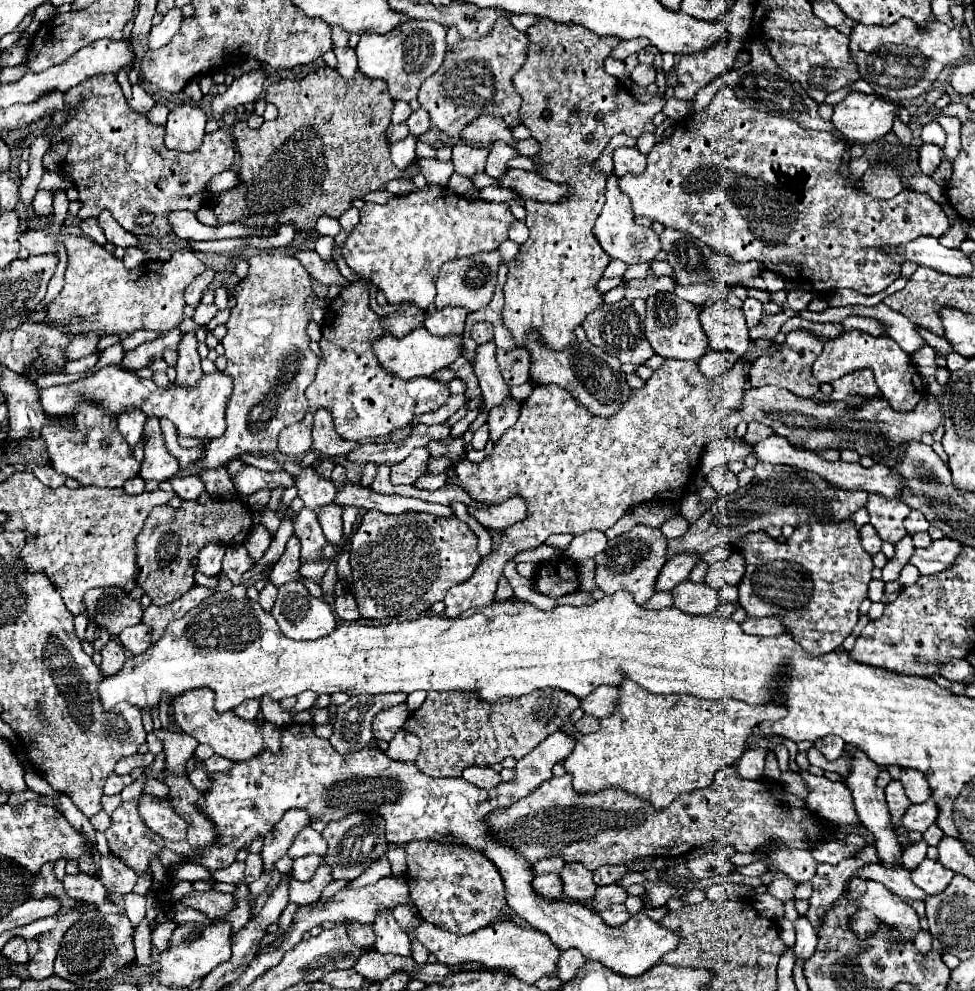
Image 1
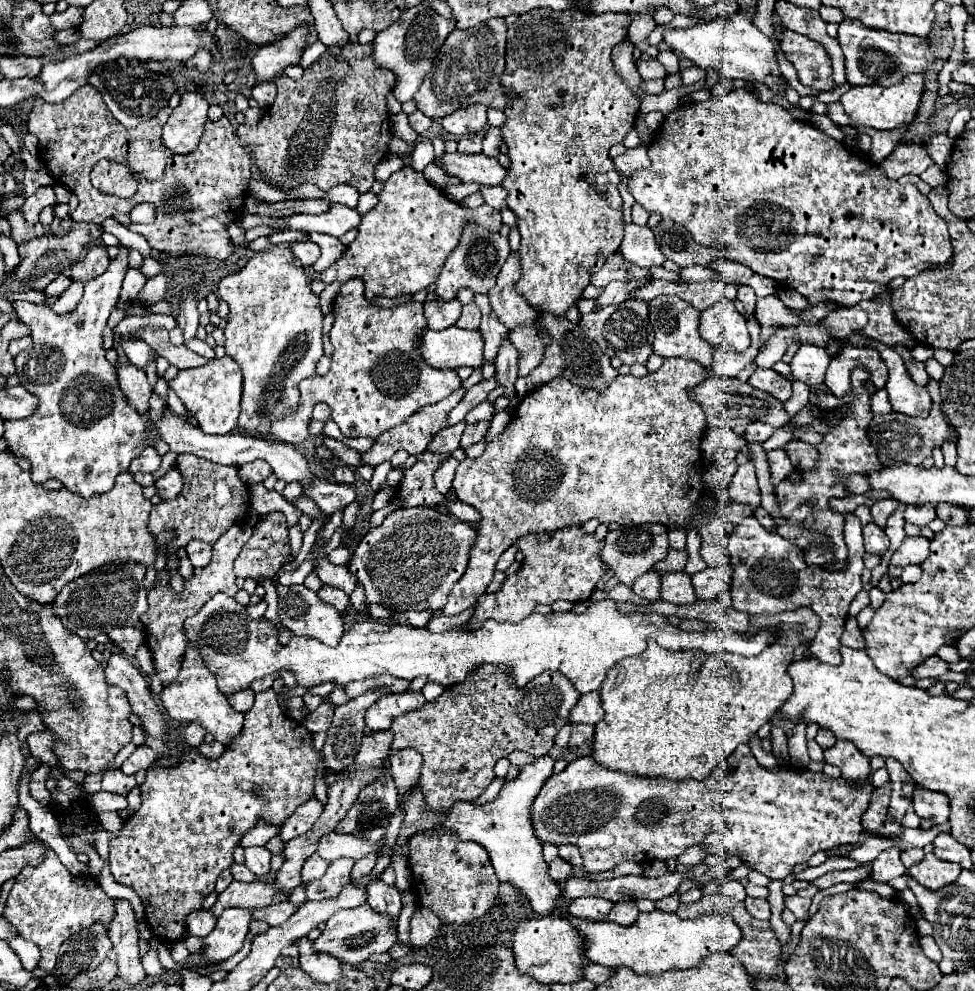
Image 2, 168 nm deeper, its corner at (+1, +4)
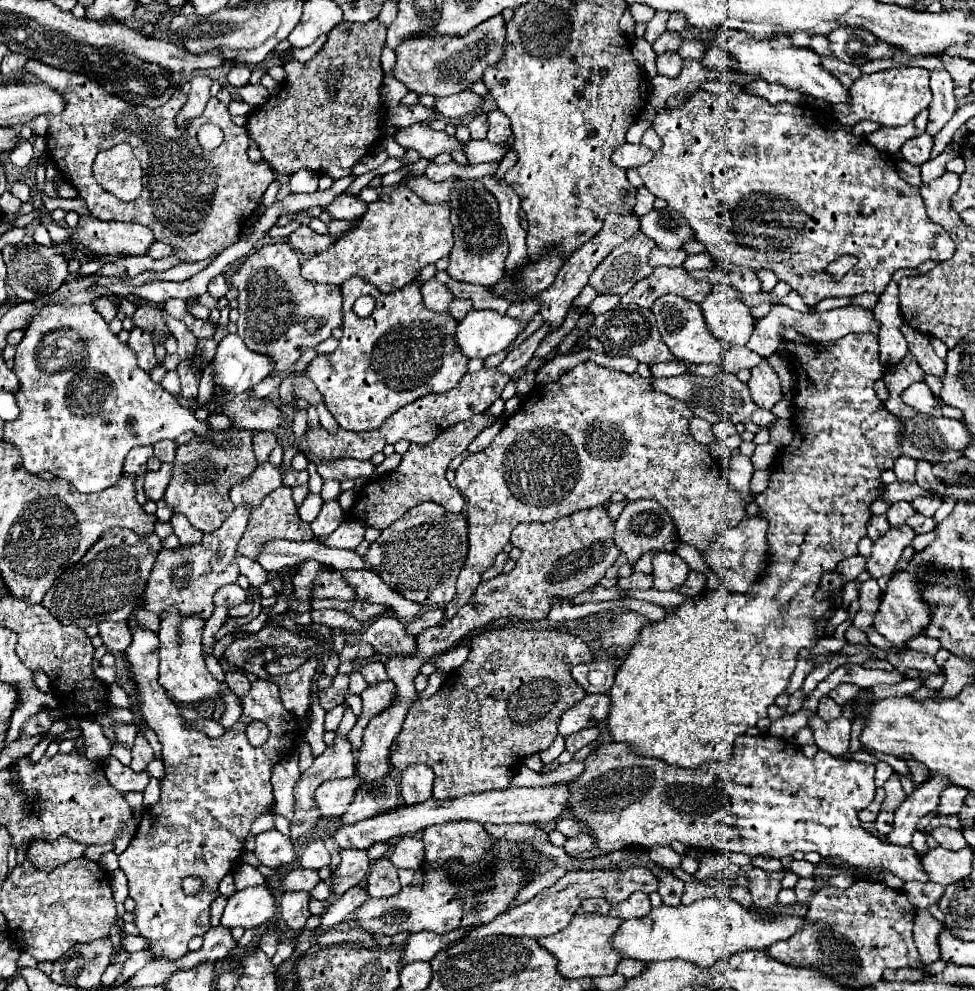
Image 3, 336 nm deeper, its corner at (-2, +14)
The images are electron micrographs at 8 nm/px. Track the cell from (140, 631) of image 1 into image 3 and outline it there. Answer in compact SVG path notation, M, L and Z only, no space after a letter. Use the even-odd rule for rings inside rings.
M101 622L97 628L109 652L123 652L131 644L131 630L125 622Z

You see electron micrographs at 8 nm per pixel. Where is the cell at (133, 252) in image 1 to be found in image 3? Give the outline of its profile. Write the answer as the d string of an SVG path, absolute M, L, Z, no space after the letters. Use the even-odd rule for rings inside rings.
M93 304L45 306L33 318L29 328L25 328L25 336L15 352L13 372L21 384L17 390L21 414L17 420L5 422L5 440L19 448L23 464L31 474L51 472L85 494L113 486L121 478L125 456L135 446L175 440L185 430L195 430L197 436L211 438L219 446L227 442L229 428L221 432L209 430L205 420L197 420L189 408L177 404L167 390L137 366L133 350L109 330L109 324Z

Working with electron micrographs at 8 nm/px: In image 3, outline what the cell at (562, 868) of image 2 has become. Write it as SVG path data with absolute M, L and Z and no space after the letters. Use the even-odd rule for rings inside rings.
M587 830L587 832L579 832L577 836L573 836L573 838L567 840L567 844L565 844L565 852L567 852L569 856L579 856L579 854L591 850L593 844L595 844L595 838L591 836L589 830Z

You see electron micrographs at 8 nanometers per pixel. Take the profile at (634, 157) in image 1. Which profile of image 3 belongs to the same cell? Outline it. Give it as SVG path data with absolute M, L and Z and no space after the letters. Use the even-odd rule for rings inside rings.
M623 144L621 148L617 148L611 156L613 164L619 168L639 168L641 164L647 164L653 158L653 150L645 148L645 146L635 146L635 144Z

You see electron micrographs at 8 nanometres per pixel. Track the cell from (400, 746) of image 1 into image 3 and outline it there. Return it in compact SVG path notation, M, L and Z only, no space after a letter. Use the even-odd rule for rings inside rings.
M413 764L407 770L403 770L401 778L401 796L405 804L419 804L427 798L431 798L433 788L433 770L423 764Z

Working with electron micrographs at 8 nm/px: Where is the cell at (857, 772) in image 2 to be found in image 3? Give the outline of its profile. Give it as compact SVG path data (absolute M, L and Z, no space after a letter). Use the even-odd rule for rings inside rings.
M811 714L807 720L807 726L813 732L815 744L831 752L833 756L845 756L849 750L849 732L851 732L851 722L845 716L839 716L837 720L821 720L821 716Z

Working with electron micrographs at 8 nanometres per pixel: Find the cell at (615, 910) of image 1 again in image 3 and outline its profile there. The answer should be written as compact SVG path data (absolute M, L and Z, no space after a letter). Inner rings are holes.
M633 892L629 896L629 900L625 900L621 904L613 904L609 916L619 916L623 920L627 920L627 918L643 918L645 914L649 914L649 910L651 910L649 896L645 892Z

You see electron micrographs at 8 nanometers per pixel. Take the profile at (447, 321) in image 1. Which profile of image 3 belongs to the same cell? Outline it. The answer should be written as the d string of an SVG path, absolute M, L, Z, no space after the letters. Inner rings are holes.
M435 278L423 282L421 294L423 294L423 304L435 312L447 312L449 300L453 300L453 294L449 292L449 288L445 288L445 284L437 282Z

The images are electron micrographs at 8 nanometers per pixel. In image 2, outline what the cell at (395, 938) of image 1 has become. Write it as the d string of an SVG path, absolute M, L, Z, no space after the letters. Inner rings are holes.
M382 880L368 884L368 904L372 906L372 910L386 914L392 922L398 920L400 910L402 910L400 892Z

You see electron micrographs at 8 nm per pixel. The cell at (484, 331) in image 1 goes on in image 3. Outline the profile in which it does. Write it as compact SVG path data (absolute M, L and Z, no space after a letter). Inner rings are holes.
M453 300L449 304L449 314L455 318L455 320L463 320L467 316L467 312L471 312L473 306L469 300Z

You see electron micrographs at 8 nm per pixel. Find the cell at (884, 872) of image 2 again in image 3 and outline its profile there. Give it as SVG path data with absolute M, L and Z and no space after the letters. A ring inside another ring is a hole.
M931 776L929 782L917 786L913 794L897 808L895 812L895 828L887 836L887 842L909 846L911 836L915 832L915 824L919 818L923 818L929 812L935 812L937 800L941 798L941 792L953 784L951 780L945 780L945 776Z

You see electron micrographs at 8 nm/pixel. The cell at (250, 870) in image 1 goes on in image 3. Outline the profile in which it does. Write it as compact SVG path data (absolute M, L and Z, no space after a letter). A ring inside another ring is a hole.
M275 828L267 830L267 832L261 832L255 838L255 854L269 868L285 866L287 862L291 862L295 858L295 850L293 850L291 838L283 836Z

